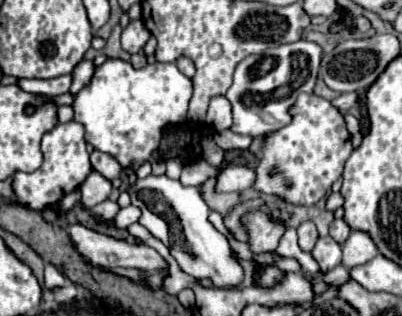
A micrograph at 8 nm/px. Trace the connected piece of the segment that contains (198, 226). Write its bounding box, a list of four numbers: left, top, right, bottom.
[130,176,244,288]

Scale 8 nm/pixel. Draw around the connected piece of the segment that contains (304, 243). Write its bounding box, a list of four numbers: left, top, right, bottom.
[298,220,318,252]

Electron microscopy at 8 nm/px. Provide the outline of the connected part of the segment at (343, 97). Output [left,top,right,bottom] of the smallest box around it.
[332,94,358,114]

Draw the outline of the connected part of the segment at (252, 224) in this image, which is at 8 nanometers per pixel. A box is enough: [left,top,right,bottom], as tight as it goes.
[244,212,284,252]

